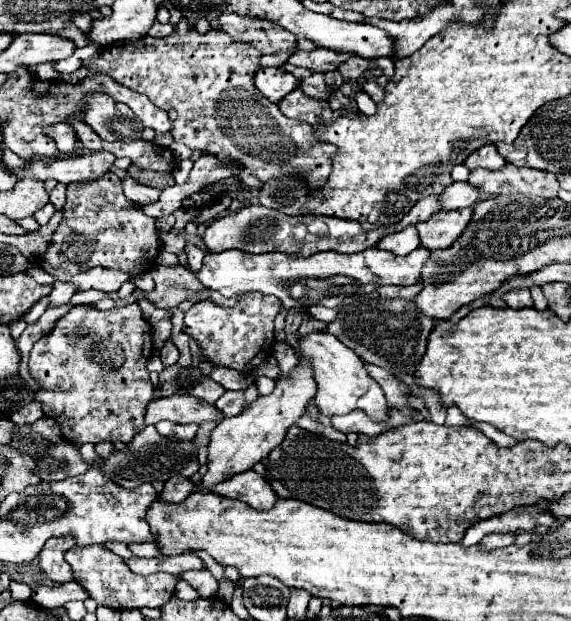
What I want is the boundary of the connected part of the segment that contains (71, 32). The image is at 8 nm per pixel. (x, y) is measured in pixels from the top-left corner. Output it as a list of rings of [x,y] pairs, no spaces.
[[[73,23],[67,24],[64,29],[60,30],[56,35],[72,40],[77,48],[82,48],[89,43],[85,33],[75,27]]]

